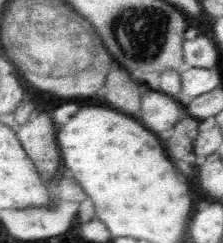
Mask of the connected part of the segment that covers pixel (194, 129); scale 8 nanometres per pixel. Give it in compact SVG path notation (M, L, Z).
M184 116L182 120L178 120L172 128L172 136L168 140L164 140L164 148L168 150L168 158L172 162L178 162L178 160L184 160L184 162L200 162L198 156L194 154L194 142L196 142L196 136L200 134L202 130L202 120L198 118L190 118L190 116Z

